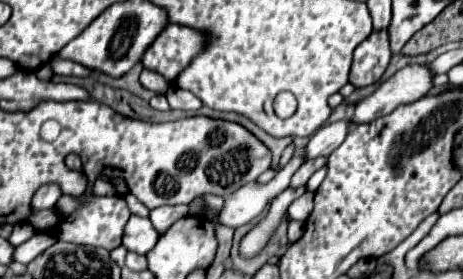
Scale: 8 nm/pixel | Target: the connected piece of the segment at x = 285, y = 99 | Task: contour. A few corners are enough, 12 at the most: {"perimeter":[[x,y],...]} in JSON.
{"perimeter":[[289,93],[275,97],[275,113],[291,117],[297,101]]}

